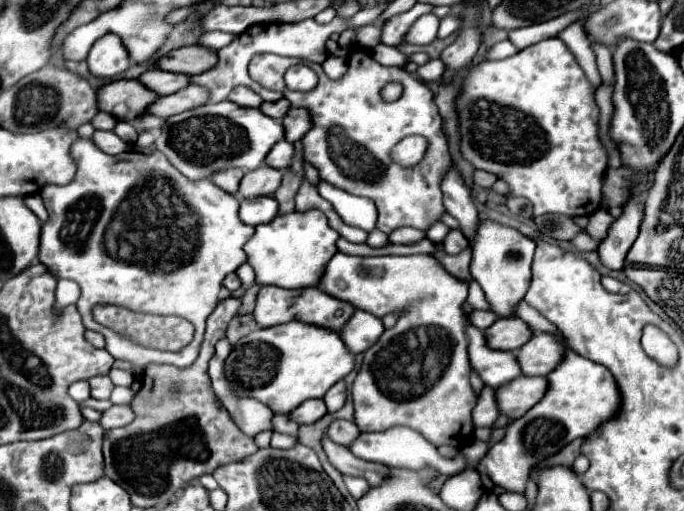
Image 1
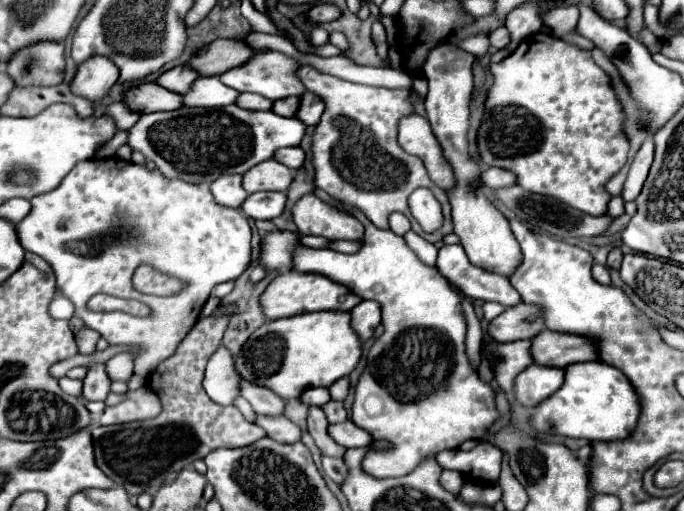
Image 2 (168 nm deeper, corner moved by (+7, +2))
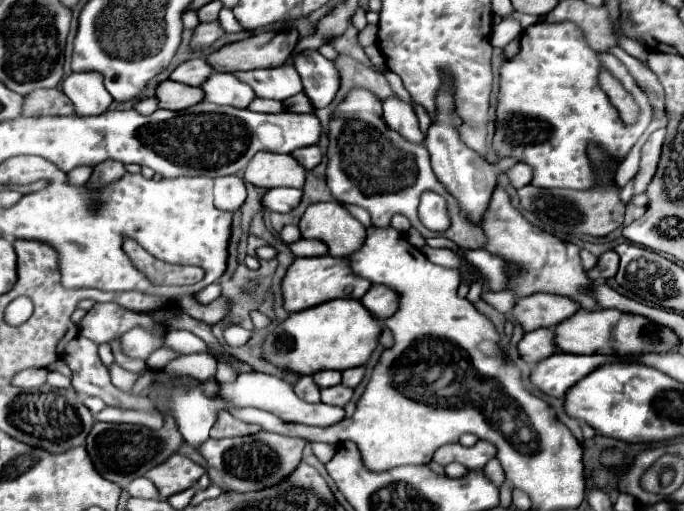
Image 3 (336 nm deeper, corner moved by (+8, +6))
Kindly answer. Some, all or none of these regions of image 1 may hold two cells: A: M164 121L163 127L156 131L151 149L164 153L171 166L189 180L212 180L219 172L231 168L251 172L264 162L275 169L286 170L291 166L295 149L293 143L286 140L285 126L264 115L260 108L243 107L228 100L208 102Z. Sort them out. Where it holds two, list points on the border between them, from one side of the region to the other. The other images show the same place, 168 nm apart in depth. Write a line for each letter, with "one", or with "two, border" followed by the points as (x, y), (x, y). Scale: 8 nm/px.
A: two, border (285, 138), (273, 146), (266, 155), (266, 161)

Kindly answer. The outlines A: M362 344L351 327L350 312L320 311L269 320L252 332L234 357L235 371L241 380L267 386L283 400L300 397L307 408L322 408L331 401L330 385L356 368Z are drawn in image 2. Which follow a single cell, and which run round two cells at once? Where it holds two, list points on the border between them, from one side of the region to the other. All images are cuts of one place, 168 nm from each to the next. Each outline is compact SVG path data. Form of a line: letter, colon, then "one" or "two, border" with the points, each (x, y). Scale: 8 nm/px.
A: two, border (328, 388), (323, 386), (310, 387), (301, 396)

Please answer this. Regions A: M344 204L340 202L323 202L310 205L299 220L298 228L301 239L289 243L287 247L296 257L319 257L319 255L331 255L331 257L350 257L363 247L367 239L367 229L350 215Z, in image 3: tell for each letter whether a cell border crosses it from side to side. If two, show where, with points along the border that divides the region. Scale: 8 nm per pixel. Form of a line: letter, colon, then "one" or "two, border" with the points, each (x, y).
A: two, border (301, 238), (320, 240), (328, 253)

